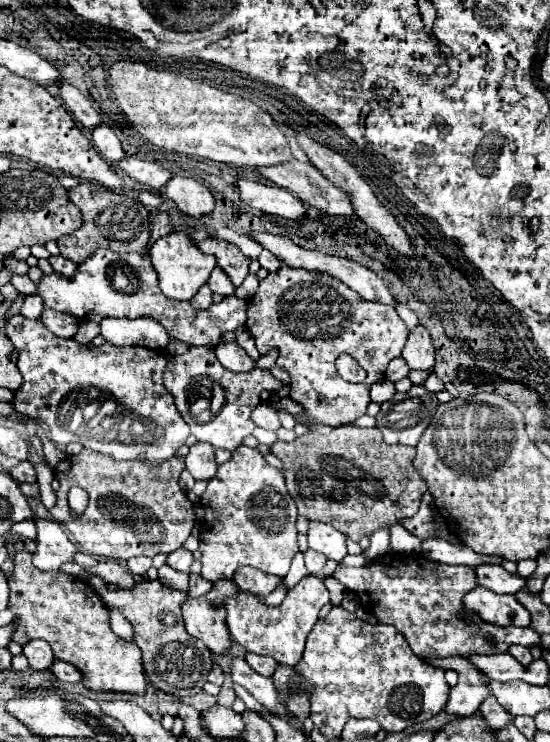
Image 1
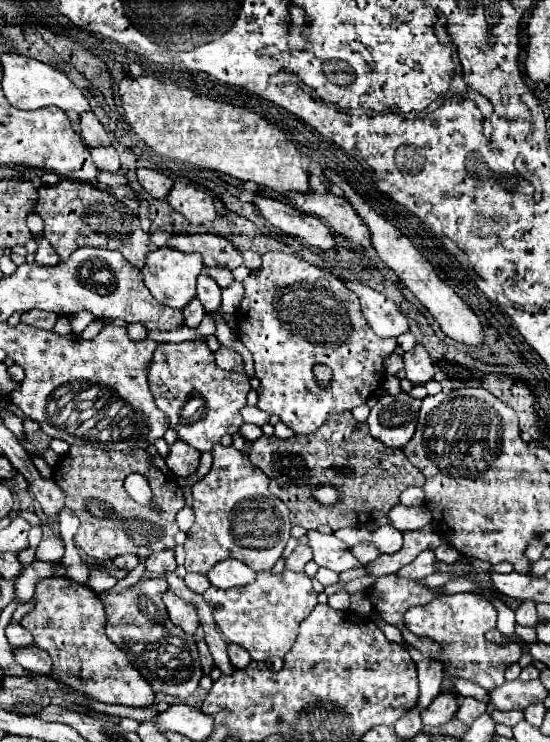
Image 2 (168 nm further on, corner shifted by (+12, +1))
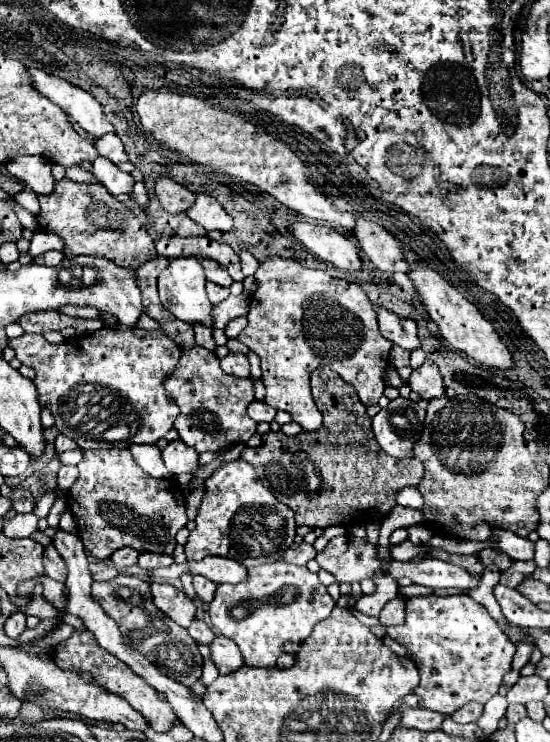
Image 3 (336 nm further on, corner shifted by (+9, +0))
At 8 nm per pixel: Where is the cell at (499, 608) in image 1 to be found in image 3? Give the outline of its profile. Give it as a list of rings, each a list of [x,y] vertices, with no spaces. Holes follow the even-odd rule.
[[[451,595],[451,597],[413,597],[407,599],[407,619],[401,627],[389,627],[387,635],[409,649],[409,659],[413,659],[419,667],[421,683],[415,693],[423,697],[423,707],[431,711],[439,711],[445,715],[455,713],[469,701],[487,703],[501,687],[503,675],[511,669],[511,661],[515,655],[515,645],[501,631],[497,621],[487,613],[487,609],[475,603],[469,595]]]

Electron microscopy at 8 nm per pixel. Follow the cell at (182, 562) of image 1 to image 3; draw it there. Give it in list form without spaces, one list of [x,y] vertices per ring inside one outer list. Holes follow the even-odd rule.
[[[141,553],[139,555],[139,565],[143,569],[157,569],[157,567],[167,567],[173,563],[171,555],[151,555],[151,553]]]

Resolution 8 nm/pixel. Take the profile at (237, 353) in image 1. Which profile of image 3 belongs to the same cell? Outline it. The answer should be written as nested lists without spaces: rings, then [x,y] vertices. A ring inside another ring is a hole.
[[[229,353],[227,357],[221,359],[221,369],[227,375],[249,377],[249,359],[247,355],[241,355],[241,353]]]

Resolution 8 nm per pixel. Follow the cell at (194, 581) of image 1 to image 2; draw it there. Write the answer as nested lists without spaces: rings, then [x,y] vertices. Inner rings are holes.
[[[188,572],[186,578],[184,578],[184,582],[186,582],[186,586],[188,586],[190,590],[194,590],[194,592],[198,592],[198,594],[204,594],[204,592],[208,590],[208,586],[210,586],[208,578],[206,578],[204,574],[198,574],[198,572]]]

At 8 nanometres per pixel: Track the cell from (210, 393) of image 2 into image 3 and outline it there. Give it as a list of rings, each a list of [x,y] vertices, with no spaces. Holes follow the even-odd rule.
[[[199,345],[181,351],[175,371],[163,383],[167,395],[171,395],[175,405],[181,409],[173,427],[179,431],[181,441],[185,441],[197,453],[247,441],[255,433],[257,423],[247,415],[247,405],[255,399],[253,381],[235,379],[223,373],[219,367],[219,357],[213,351]]]

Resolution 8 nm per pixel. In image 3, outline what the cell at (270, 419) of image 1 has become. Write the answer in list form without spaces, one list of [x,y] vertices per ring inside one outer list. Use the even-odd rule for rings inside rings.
[[[253,401],[253,403],[247,407],[247,413],[249,413],[249,415],[251,415],[251,419],[253,419],[253,421],[257,421],[257,423],[261,423],[261,421],[267,421],[267,423],[271,423],[271,421],[275,419],[275,413],[277,413],[277,409],[269,407],[267,403]]]

